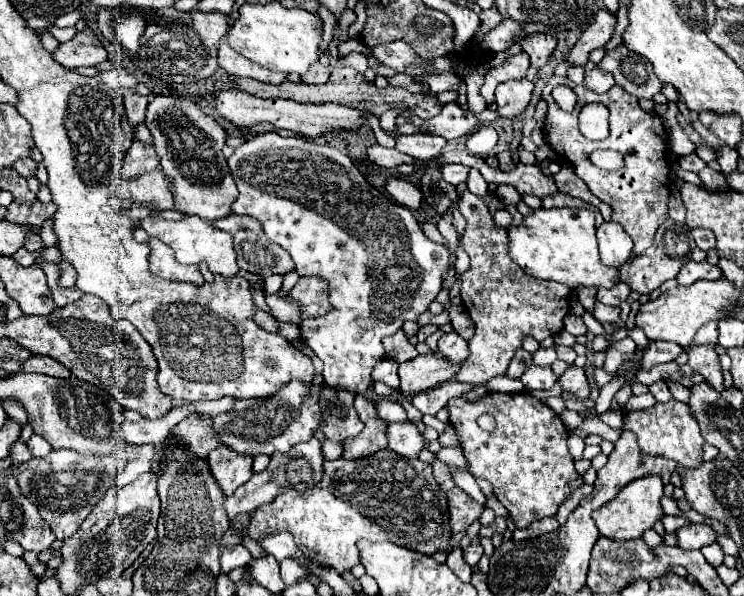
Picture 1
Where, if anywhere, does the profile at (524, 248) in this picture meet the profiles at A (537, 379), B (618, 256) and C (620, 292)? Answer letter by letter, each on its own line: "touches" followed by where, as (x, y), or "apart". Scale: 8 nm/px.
A: apart
B: touches (599, 252)
C: touches (610, 287)

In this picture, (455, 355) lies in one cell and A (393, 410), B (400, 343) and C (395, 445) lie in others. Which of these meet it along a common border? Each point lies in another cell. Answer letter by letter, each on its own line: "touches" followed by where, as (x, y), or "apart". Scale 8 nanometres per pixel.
A: apart
B: apart
C: apart

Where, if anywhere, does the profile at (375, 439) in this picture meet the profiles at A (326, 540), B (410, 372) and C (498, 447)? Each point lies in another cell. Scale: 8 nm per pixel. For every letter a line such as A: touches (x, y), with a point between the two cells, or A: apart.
A: touches (363, 456)
B: apart
C: apart

